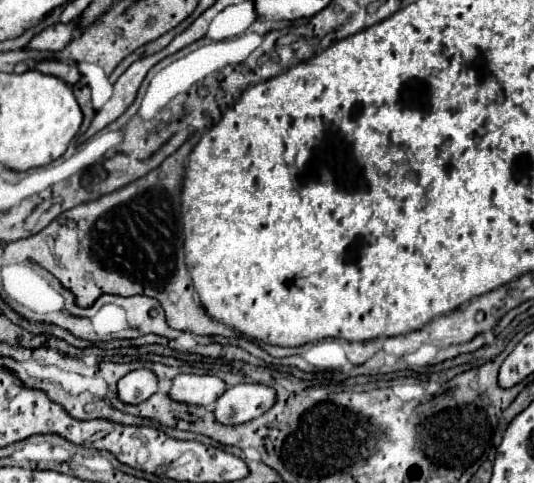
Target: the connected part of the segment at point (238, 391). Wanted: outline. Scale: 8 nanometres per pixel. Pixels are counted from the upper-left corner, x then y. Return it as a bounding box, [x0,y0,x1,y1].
[213,383,275,425]

